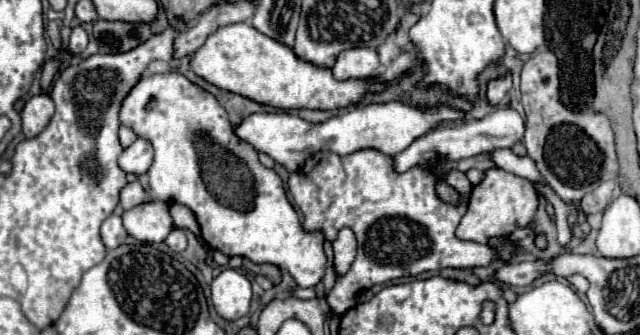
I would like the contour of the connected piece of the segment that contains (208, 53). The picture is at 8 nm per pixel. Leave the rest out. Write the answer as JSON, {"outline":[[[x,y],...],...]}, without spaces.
{"outline":[[[231,23],[219,27],[207,41],[193,53],[191,69],[213,83],[215,87],[249,97],[279,109],[337,109],[361,101],[365,91],[379,91],[385,85],[367,79],[337,81],[329,69],[315,67],[299,59],[287,45],[269,39],[249,23]]]}

